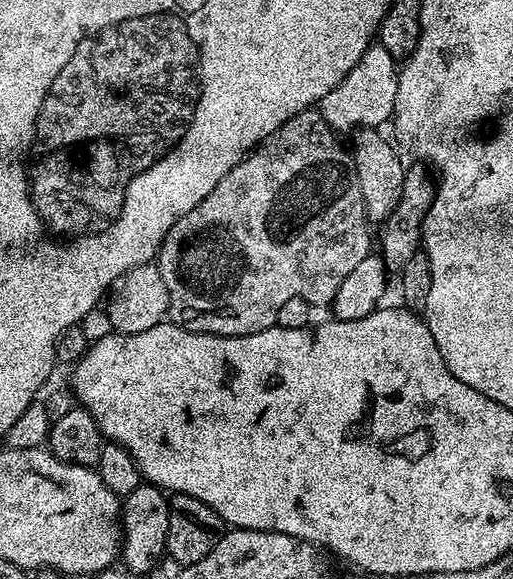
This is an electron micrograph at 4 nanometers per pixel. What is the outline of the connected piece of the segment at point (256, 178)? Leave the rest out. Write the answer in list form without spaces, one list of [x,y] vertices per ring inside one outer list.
[[[306,110],[295,114],[275,134],[271,134],[261,144],[257,145],[253,151],[247,153],[237,165],[223,178],[219,178],[219,186],[195,206],[187,214],[183,214],[171,226],[171,230],[165,235],[165,241],[161,243],[161,248],[157,252],[155,261],[159,274],[163,274],[163,283],[167,285],[167,298],[169,299],[168,319],[172,323],[178,324],[180,328],[186,328],[189,332],[210,332],[213,336],[246,336],[262,332],[274,327],[277,311],[284,306],[288,300],[293,300],[298,296],[301,300],[306,300],[309,304],[332,305],[335,294],[339,294],[339,286],[343,286],[343,278],[363,262],[363,258],[371,255],[369,248],[369,228],[370,221],[365,218],[365,207],[363,206],[363,194],[359,194],[359,182],[357,175],[353,172],[353,161],[350,153],[341,149],[341,144],[337,140],[332,128],[329,127],[322,117],[320,111]]]

